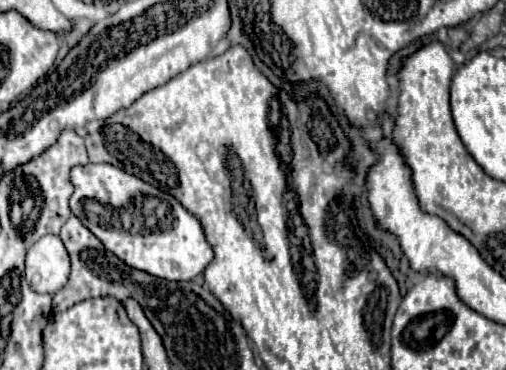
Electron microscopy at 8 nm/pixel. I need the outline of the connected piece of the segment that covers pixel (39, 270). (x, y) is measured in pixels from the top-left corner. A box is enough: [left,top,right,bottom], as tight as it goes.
[25,235,69,295]

